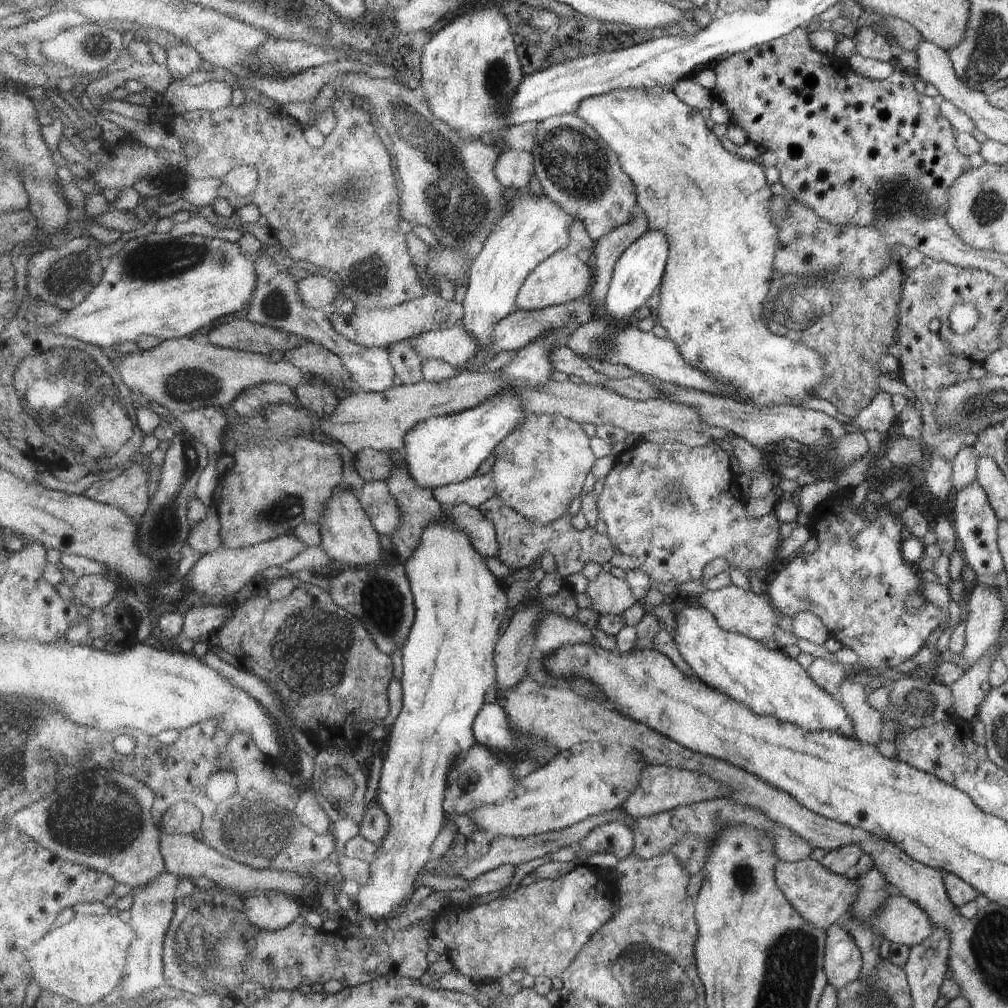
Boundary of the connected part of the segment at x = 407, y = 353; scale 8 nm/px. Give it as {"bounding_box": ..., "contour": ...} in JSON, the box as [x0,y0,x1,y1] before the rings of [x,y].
{"bounding_box":[387,340,423,385],"contour":[[[409,340],[397,342],[387,349],[390,352],[390,360],[394,364],[396,375],[400,377],[404,385],[413,385],[423,380],[422,357],[417,354]]]}

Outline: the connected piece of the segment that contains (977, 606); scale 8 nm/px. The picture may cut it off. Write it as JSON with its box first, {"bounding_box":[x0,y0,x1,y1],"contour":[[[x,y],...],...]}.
{"bounding_box":[960,583,1005,669],"contour":[[[978,583],[976,586],[968,587],[966,595],[967,617],[965,618],[966,646],[960,653],[962,658],[970,662],[971,669],[978,659],[984,655],[993,655],[995,651],[995,642],[999,637],[999,632],[1005,622],[1005,604],[1003,598],[999,595],[999,590],[994,585]]]}

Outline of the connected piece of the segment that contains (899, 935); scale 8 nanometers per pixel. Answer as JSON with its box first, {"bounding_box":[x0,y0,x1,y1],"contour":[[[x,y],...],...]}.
{"bounding_box":[873,896,933,946],"contour":[[[891,896],[879,909],[873,926],[890,942],[916,946],[926,940],[933,931],[930,917],[913,900]]]}

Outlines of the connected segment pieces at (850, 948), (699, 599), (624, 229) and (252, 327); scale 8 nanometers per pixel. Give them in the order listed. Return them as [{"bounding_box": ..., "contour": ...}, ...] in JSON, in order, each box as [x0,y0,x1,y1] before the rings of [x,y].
[{"bounding_box":[823,923,863,989],"contour":[[[836,923],[825,930],[823,969],[827,982],[841,989],[861,976],[863,960],[851,934]]]},{"bounding_box":[695,585,780,645],"contour":[[[730,585],[717,591],[706,590],[695,597],[695,603],[711,612],[717,623],[726,631],[750,637],[767,645],[775,645],[774,630],[779,626],[780,612],[777,612],[765,592],[759,595],[751,590]]]},{"bounding_box":[590,205,650,311],"contour":[[[638,205],[636,216],[628,224],[613,230],[607,237],[597,241],[598,246],[593,249],[597,270],[595,270],[594,286],[590,294],[597,311],[604,310],[606,306],[606,297],[618,259],[627,248],[650,230],[649,216]]]},{"bounding_box":[209,318,304,355],"contour":[[[246,318],[211,328],[209,337],[215,345],[261,355],[274,354],[276,350],[288,354],[304,342],[304,338],[299,335],[258,324]]]}]

